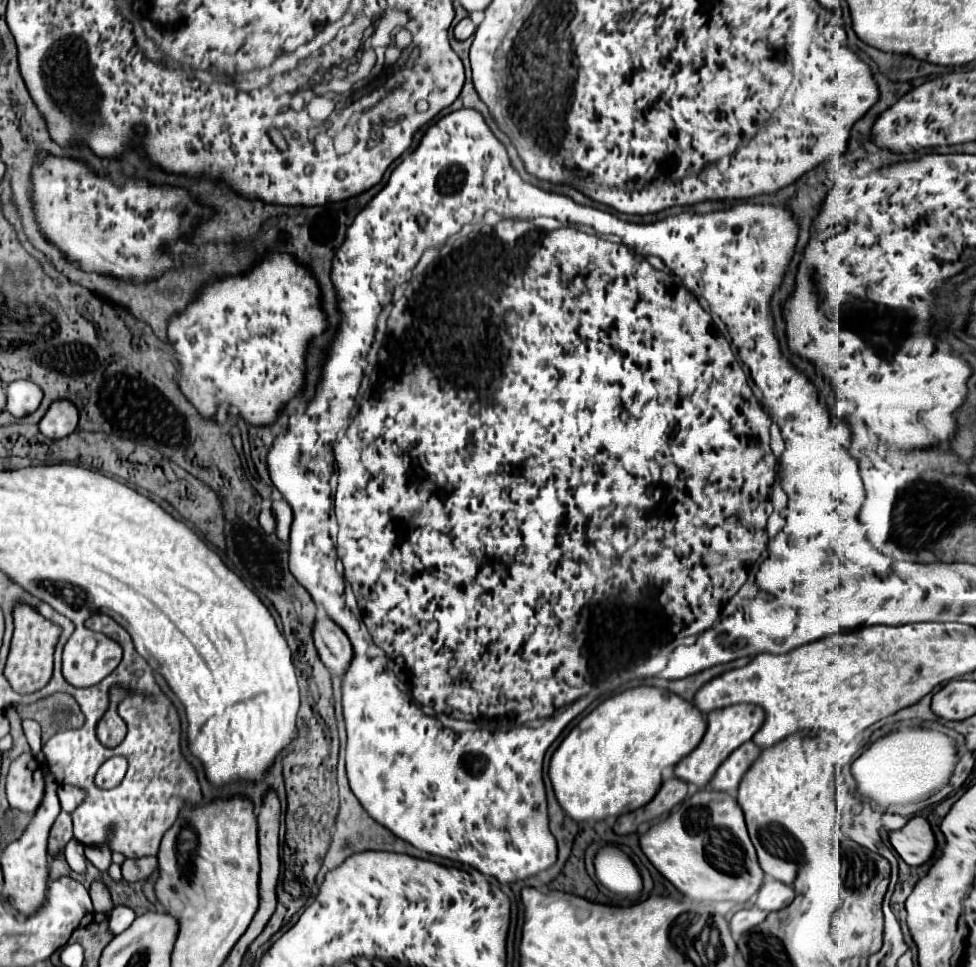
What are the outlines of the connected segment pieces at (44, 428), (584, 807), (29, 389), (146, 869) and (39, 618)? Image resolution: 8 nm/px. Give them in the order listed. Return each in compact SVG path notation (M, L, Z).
M58 400L38 422L38 428L46 438L60 440L72 434L76 430L76 424L78 424L78 410L74 408L74 404L66 400Z
M638 686L616 694L584 716L554 752L548 776L552 776L556 800L574 822L604 820L606 816L622 816L638 810L658 792L662 784L662 770L666 766L676 766L682 758L686 758L698 746L704 732L706 720L702 714L690 702L672 692L652 686Z
M16 380L6 386L6 410L16 416L24 418L32 414L42 400L42 390L26 380Z
M138 858L138 860L124 860L122 864L122 878L126 882L138 882L138 880L146 880L154 868L156 868L156 858Z
M26 604L14 606L12 616L14 616L14 636L12 636L4 676L8 678L8 682L12 684L12 688L16 692L20 692L20 694L36 692L36 690L44 688L52 677L54 642L58 640L60 630L56 624L52 624L42 614L38 614L32 606L26 606Z

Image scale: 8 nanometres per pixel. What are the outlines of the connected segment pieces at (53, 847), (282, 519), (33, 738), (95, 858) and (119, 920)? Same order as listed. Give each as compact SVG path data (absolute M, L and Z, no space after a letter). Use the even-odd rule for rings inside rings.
M60 812L60 816L56 818L56 822L52 824L50 830L50 838L48 838L48 854L54 856L60 848L66 846L66 842L70 842L74 838L72 834L72 820L68 812Z
M278 500L278 502L272 502L272 512L276 518L276 536L286 544L290 534L290 524L292 524L292 510L286 500Z
M31 719L23 720L22 727L30 745L31 753L36 757L42 748L41 727L36 721ZM32 746L34 746L34 748L32 748Z
M85 846L84 854L86 859L102 872L106 872L108 866L112 864L112 860L110 860L112 852L106 850L106 846Z
M116 906L112 912L110 912L110 932L114 936L122 934L126 928L132 926L134 922L134 912L128 908L128 906Z

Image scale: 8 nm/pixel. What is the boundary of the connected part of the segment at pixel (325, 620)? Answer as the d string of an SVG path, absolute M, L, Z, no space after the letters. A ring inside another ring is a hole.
M322 610L316 614L312 626L312 640L326 668L336 676L342 676L352 658L352 644L346 632L334 620L330 620L328 614L324 614Z

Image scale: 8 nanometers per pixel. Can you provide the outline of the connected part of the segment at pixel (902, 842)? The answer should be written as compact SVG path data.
M914 816L896 832L890 832L890 844L908 866L922 866L936 848L936 838L930 822L924 816Z

